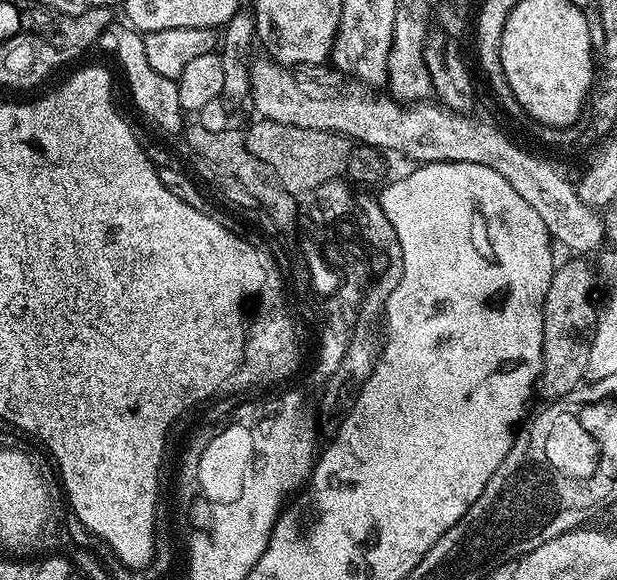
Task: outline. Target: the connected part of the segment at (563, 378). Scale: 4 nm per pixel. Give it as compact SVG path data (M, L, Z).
M572 257L564 265L553 270L550 289L542 304L543 323L543 369L538 379L538 387L543 395L556 401L572 392L587 376L590 345L599 319L598 309L593 305L590 293L596 285L595 268L582 260Z

